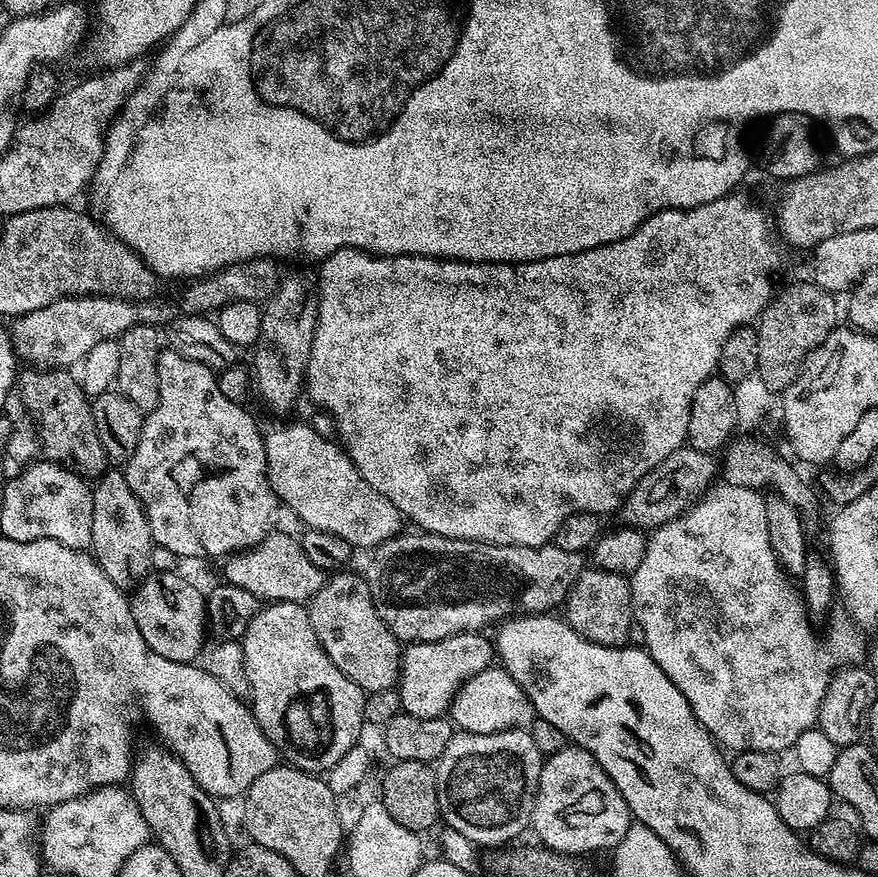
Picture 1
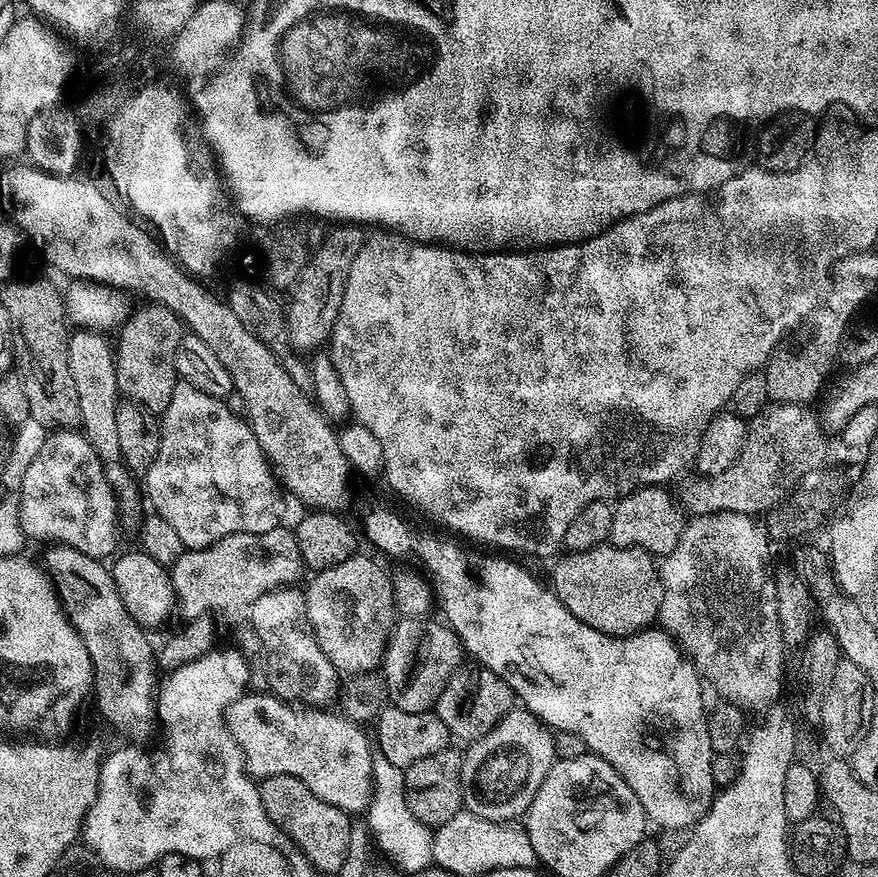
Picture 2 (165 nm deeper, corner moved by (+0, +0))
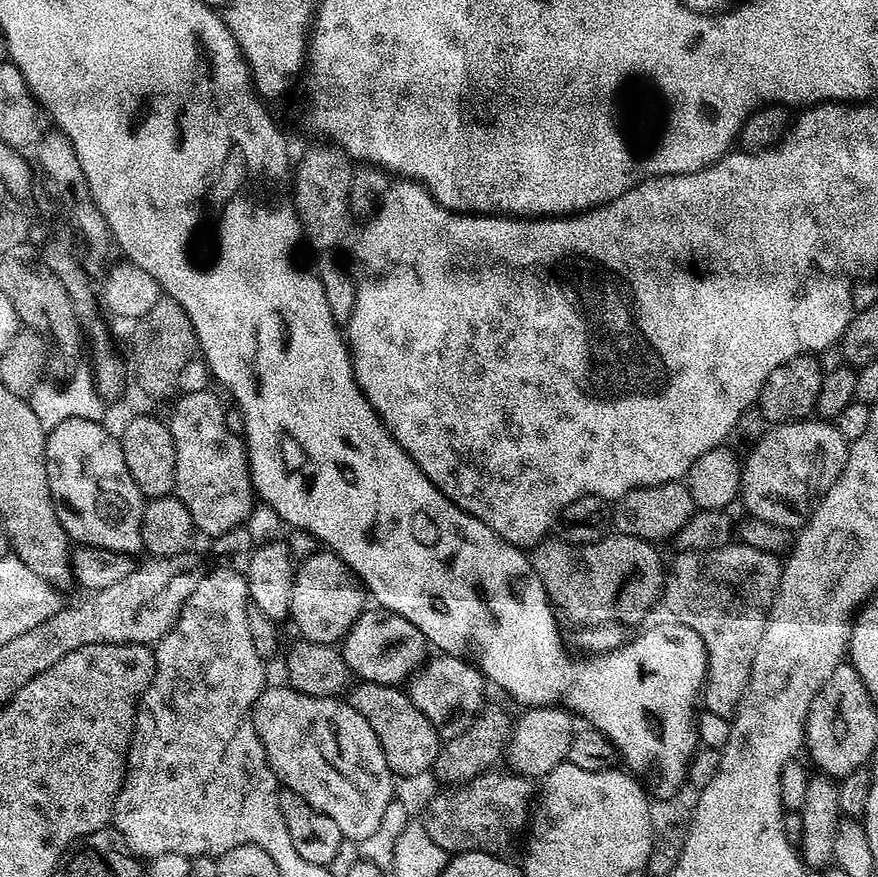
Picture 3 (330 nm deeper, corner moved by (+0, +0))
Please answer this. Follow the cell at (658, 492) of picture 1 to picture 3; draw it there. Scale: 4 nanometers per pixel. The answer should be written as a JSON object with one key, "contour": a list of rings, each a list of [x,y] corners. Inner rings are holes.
{"contour":[[[824,418],[772,424],[742,460],[739,499],[742,504],[744,500],[747,515],[789,530],[803,528],[812,517],[812,510],[842,474],[849,447],[835,423]]]}

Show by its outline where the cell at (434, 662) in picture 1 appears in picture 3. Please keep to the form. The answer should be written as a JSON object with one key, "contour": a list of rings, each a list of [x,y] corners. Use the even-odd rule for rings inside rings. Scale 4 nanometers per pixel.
{"contour":[[[379,606],[365,607],[342,641],[342,653],[351,675],[375,684],[403,685],[425,663],[429,652],[428,640],[414,622],[406,622],[402,614]]]}

